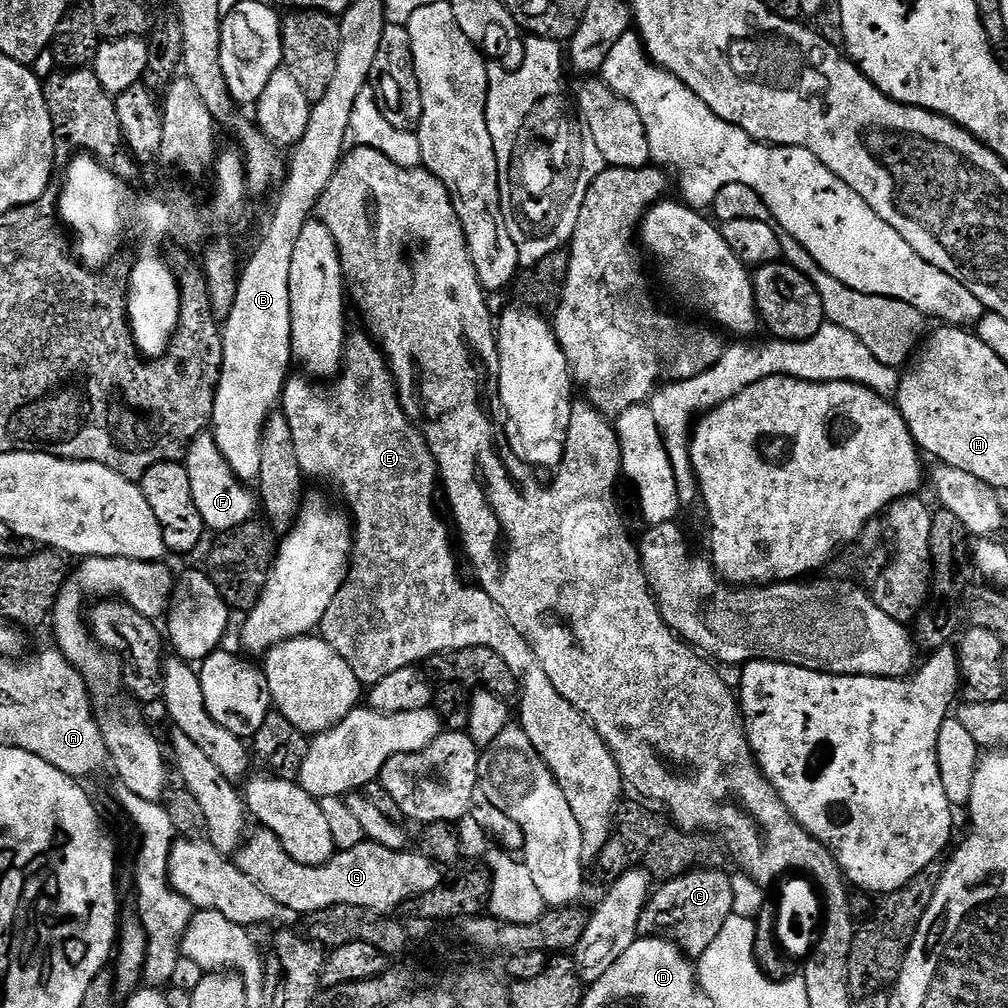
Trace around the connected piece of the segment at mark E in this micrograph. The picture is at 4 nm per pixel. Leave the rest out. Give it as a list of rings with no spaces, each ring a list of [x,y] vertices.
[[[356,332],[347,337],[344,363],[335,377],[336,385],[329,392],[303,375],[293,375],[284,385],[282,397],[282,411],[286,422],[290,422],[290,434],[294,434],[294,454],[298,454],[298,466],[305,477],[329,480],[340,491],[341,498],[348,503],[347,511],[354,525],[348,576],[322,618],[319,635],[334,646],[342,658],[346,658],[346,666],[354,670],[364,686],[373,686],[387,675],[419,665],[419,660],[427,661],[441,652],[474,646],[494,650],[494,654],[499,654],[502,662],[510,666],[510,674],[514,674],[519,688],[518,723],[526,738],[534,742],[534,750],[538,750],[554,774],[562,794],[566,794],[566,802],[570,802],[570,810],[574,810],[574,818],[578,818],[585,857],[599,857],[614,831],[614,817],[621,803],[620,768],[595,726],[570,702],[566,702],[558,690],[554,690],[554,682],[546,678],[542,662],[538,662],[526,638],[522,638],[522,634],[518,634],[516,627],[505,618],[504,611],[483,588],[467,588],[460,581],[456,560],[452,557],[452,544],[448,541],[448,528],[440,521],[436,504],[432,501],[432,495],[438,492],[436,459],[428,449],[423,431],[417,425],[415,428],[413,417],[404,413],[400,395],[396,393],[396,379],[392,377],[392,370],[379,343],[368,336]]]

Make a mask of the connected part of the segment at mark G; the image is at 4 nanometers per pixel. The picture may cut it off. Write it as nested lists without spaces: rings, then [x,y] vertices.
[[[257,827],[255,831],[253,836],[251,833],[245,839],[240,851],[235,853],[234,862],[242,870],[242,874],[246,874],[246,878],[253,880],[262,890],[266,890],[266,894],[270,894],[270,898],[274,898],[274,902],[281,909],[289,908],[292,912],[307,914],[326,910],[330,906],[345,904],[346,906],[368,907],[376,912],[388,914],[392,912],[391,908],[396,908],[407,900],[408,903],[415,901],[416,897],[434,890],[442,882],[441,865],[434,863],[430,858],[421,856],[416,850],[395,852],[386,850],[386,846],[381,844],[365,842],[345,852],[337,851],[331,860],[315,868],[306,866],[302,862],[294,862],[294,858],[286,854],[280,839],[268,828]]]

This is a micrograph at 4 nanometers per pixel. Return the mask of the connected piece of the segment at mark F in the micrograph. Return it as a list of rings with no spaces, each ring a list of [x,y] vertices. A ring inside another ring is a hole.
[[[210,432],[200,433],[191,446],[184,459],[184,465],[190,477],[191,494],[194,504],[207,529],[214,532],[228,531],[245,524],[255,517],[258,502],[255,495],[247,489],[229,468],[229,464],[218,450],[215,436]],[[256,510],[256,512],[255,512]]]

